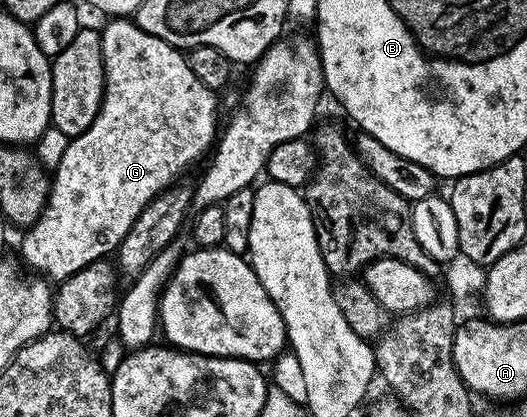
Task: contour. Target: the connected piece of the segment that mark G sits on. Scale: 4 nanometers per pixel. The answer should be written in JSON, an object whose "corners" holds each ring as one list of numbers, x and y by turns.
{"corners":[[115,17,108,23,111,24,105,29,102,28,101,31,103,40,104,89,103,101,99,106,99,112,97,112,93,123,83,133,68,142,61,161,53,168,51,192,47,195,47,204,43,206,43,212,39,215,38,221,30,224,29,229,24,230,27,232,24,233,23,244,19,247,20,253,23,254,24,260,22,259,22,262,28,268,31,266,32,269,30,268,30,270,32,272,38,273,51,281,67,279,73,273,88,267,90,263,100,262,104,257,110,256,112,252,119,248,125,233,129,233,133,221,137,221,141,209,145,209,145,205,149,205,149,201,153,201,162,191,172,186,178,180,175,178,178,175,185,174,203,154,206,156,212,150,213,144,217,139,217,128,220,126,219,103,215,100,218,99,216,92,210,91,208,87,201,85,201,81,197,81,197,77,193,77,193,69,189,69,187,56,180,48,173,47,171,44,153,37,153,33,145,33,145,29,138,27,130,18]]}

